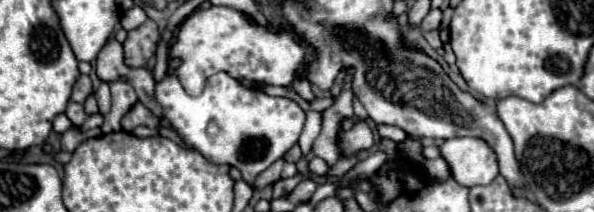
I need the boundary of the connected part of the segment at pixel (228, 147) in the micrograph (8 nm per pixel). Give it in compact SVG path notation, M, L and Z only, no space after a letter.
M168 58L168 70L160 82L156 82L154 96L162 106L162 116L180 134L190 150L200 152L212 164L232 164L242 172L242 178L252 184L254 178L264 172L274 160L286 156L286 152L298 142L306 114L290 98L268 96L262 90L242 86L228 72L218 72L206 80L200 96L188 96L178 80L170 74L180 66L180 58Z

